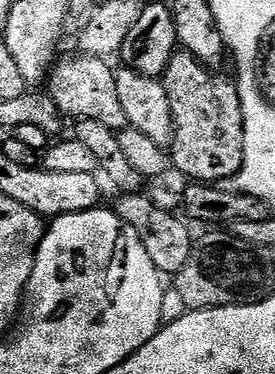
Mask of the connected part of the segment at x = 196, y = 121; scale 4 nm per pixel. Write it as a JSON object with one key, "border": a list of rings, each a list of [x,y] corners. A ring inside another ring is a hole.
{"border":[[[186,51],[176,52],[161,78],[173,111],[173,135],[169,161],[179,173],[195,183],[223,183],[243,166],[245,131],[239,87],[234,80],[218,77],[208,66]]]}

